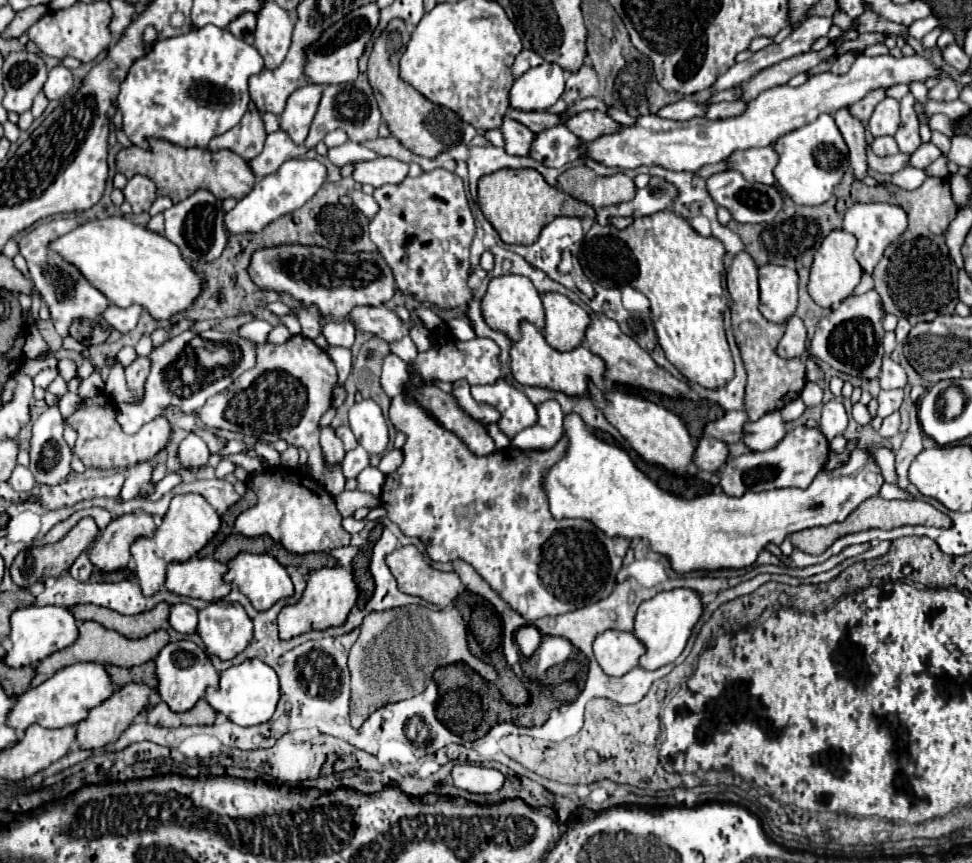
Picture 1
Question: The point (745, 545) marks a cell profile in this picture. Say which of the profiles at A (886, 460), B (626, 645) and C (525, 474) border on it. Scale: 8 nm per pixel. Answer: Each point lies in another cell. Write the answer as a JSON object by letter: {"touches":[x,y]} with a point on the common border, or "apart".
{"A":{"touches":[877,465]},"B":"apart","C":{"touches":[574,517]}}

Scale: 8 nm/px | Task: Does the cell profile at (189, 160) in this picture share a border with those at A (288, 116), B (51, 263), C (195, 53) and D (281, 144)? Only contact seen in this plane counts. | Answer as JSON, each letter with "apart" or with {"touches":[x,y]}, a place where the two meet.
{"A":"apart","B":"apart","C":{"touches":[168,141]},"D":{"touches":[250,170]}}

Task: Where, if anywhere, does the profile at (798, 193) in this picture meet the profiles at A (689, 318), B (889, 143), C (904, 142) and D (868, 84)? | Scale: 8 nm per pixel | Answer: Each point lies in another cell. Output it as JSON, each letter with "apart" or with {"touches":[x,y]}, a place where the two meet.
{"A":"apart","B":"apart","C":"apart","D":{"touches":[804,125]}}

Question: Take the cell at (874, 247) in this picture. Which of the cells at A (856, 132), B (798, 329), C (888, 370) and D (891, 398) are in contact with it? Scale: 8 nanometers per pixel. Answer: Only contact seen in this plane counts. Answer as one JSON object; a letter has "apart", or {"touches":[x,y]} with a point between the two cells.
{"A":"apart","B":"apart","C":"apart","D":"apart"}

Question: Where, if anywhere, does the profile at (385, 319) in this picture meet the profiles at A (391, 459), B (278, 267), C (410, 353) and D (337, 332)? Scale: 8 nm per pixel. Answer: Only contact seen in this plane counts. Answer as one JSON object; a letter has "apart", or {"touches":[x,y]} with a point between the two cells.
{"A":"apart","B":{"touches":[364,306]},"C":{"touches":[399,340]},"D":{"touches":[354,325]}}

